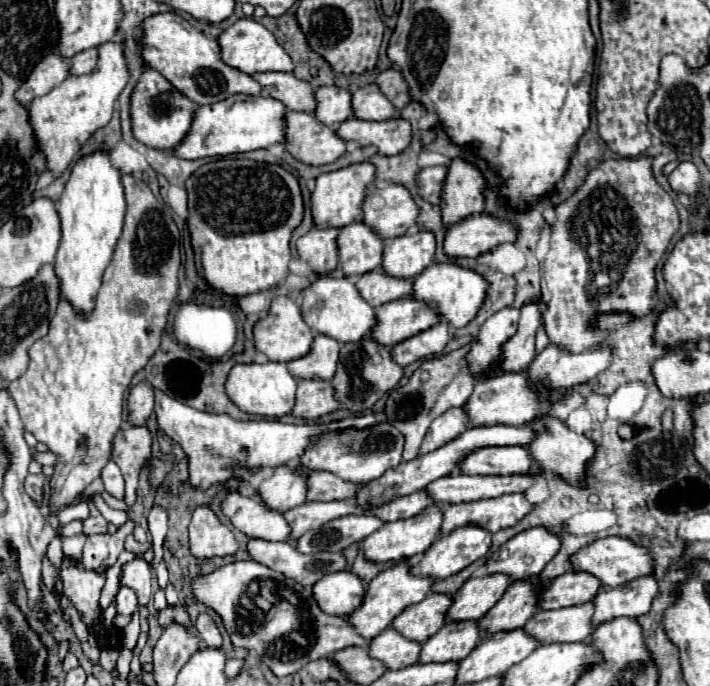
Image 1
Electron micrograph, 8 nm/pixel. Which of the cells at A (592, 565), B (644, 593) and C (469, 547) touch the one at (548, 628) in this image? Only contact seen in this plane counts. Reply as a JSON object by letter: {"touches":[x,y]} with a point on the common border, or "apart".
{"A":"apart","B":{"touches":[594,614]},"C":"apart"}

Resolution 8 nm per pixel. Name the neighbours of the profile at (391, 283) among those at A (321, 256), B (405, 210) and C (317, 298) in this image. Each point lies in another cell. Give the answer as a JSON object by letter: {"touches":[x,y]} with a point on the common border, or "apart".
{"A":"apart","B":"apart","C":{"touches":[362,296]}}

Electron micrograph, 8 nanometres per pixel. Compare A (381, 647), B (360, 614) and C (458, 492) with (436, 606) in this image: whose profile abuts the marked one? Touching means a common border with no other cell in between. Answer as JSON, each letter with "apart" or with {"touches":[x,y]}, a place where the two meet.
{"A":{"touches":[405,636]},"B":{"touches":[409,606]},"C":"apart"}

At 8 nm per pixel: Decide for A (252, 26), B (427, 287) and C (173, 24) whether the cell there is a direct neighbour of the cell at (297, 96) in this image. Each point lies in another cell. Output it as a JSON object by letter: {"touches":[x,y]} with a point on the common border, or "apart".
{"A":{"touches":[271,71]},"B":"apart","C":{"touches":[258,82]}}

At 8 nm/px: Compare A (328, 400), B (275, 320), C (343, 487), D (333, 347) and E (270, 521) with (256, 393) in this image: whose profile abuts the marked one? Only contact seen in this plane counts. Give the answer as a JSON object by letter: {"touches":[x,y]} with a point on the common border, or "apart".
{"A":{"touches":[295,396]},"B":{"touches":[276,361]},"C":"apart","D":{"touches":[291,371]},"E":"apart"}

